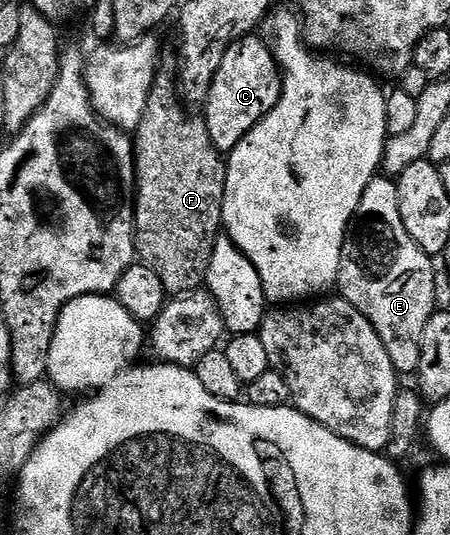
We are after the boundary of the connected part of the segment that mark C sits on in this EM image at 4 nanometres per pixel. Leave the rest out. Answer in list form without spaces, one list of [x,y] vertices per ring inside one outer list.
[[[261,36],[242,37],[232,43],[224,55],[224,63],[220,63],[220,71],[216,71],[216,79],[212,79],[212,87],[204,102],[204,120],[219,153],[229,155],[240,139],[268,116],[280,98],[282,71]]]

